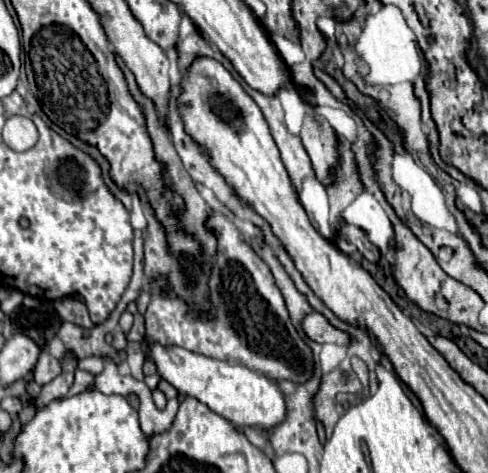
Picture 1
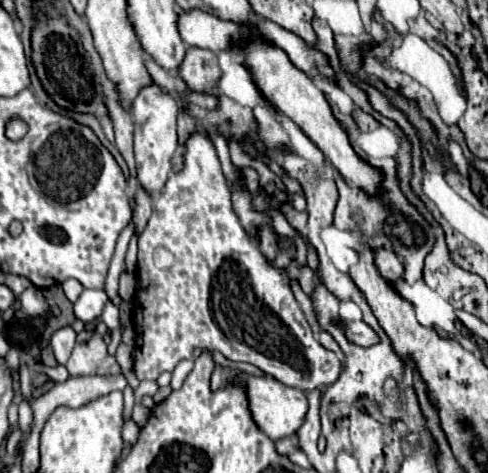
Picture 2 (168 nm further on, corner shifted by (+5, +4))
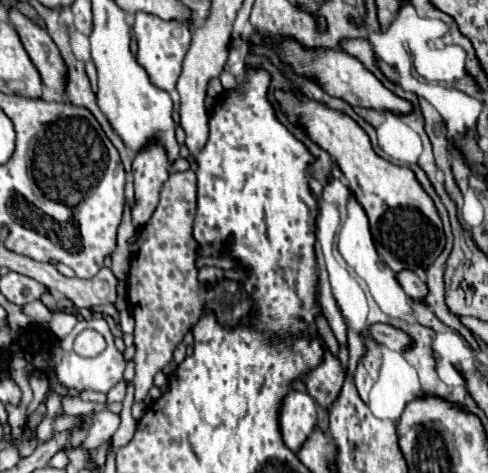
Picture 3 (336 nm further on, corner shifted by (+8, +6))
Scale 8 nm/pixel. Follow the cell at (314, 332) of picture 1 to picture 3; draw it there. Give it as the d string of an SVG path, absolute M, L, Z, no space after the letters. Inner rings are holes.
M376 323L376 325L370 329L370 333L372 333L372 337L374 337L380 345L384 345L384 347L388 347L388 349L394 349L394 351L398 351L398 353L404 353L406 349L410 349L410 337L408 337L408 333L404 333L402 329L396 329L396 327L392 327L392 325Z

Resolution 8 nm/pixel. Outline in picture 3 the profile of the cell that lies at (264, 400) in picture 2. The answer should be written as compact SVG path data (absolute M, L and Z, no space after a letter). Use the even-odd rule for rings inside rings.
M288 391L280 407L282 439L294 453L300 451L316 427L316 401L308 393Z

